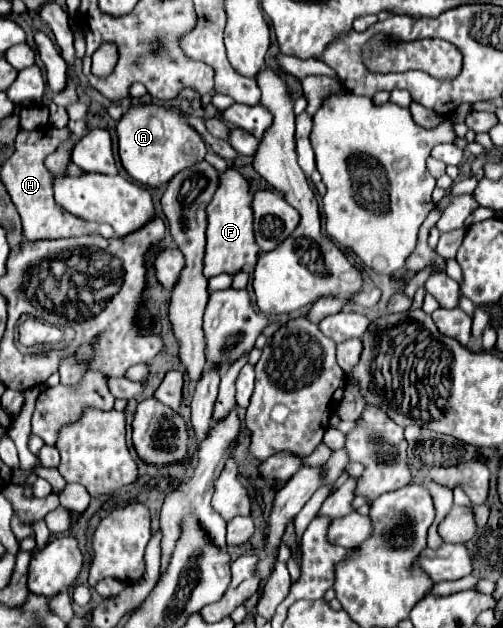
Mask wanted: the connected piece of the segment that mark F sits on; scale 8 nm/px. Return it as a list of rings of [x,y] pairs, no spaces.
[[[229,168],[221,174],[221,188],[217,188],[211,204],[207,206],[207,250],[203,260],[205,278],[219,274],[235,276],[243,270],[247,260],[255,260],[257,244],[253,234],[253,212],[251,212],[251,194],[247,180],[235,170]]]

